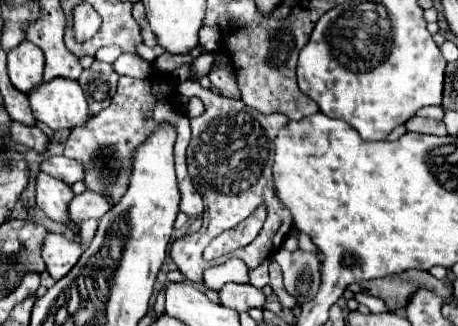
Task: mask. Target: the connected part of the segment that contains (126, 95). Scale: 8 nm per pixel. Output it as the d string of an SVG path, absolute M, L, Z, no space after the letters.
M153 71L153 73L155 77L145 77L145 79L131 79L131 77L119 79L121 87L117 87L117 93L111 105L103 109L101 113L93 115L83 127L75 127L75 131L71 131L65 143L65 157L83 163L85 187L91 191L105 193L115 205L123 197L123 191L127 191L127 183L131 179L131 163L133 163L133 155L137 147L143 145L143 141L147 141L153 135L157 125L163 125L163 123L173 125L177 131L177 141L173 147L175 169L177 169L177 183L181 183L181 205L179 207L183 213L197 217L203 213L203 199L193 187L191 177L187 173L187 163L185 163L185 149L191 139L189 119L185 113L173 107L171 97L161 97L161 99L155 97L153 89L159 85L161 79L159 79L159 71Z

